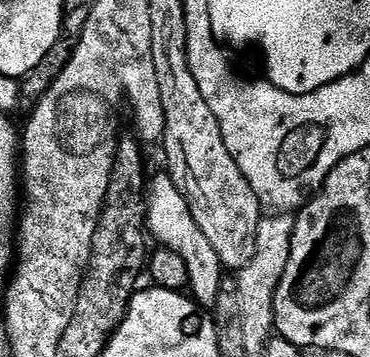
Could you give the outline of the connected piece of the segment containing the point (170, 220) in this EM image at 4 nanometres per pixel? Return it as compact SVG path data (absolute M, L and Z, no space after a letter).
M160 171L160 174L153 181L151 178L150 188L146 193L146 204L148 206L146 229L151 240L153 237L156 243L159 243L163 248L182 255L184 262L190 266L187 271L187 279L188 289L193 300L201 308L215 308L217 297L224 287L224 282L218 277L212 277L208 281L208 289L206 286L200 285L200 273L196 270L196 265L209 265L210 268L217 270L221 270L223 265L218 259L218 253L214 247L210 247L210 239L206 239L206 235L202 235L198 223L194 223L194 215L190 215L190 207L186 203L186 199L180 194L178 187L167 172Z

